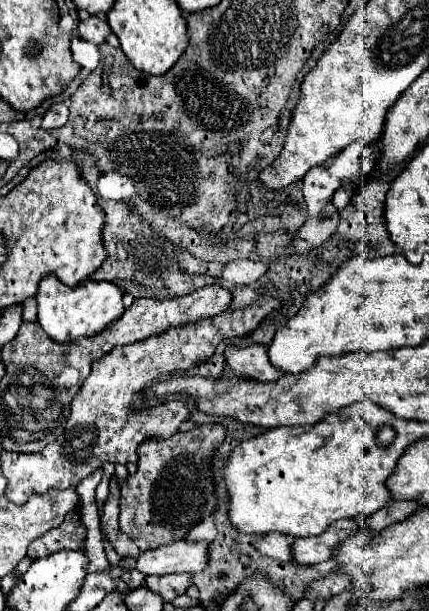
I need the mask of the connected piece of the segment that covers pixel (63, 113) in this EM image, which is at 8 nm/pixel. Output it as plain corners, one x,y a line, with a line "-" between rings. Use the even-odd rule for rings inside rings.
54,104
48,108
48,112
42,118
42,128
52,130
52,128
62,128
68,120
68,106
62,104

